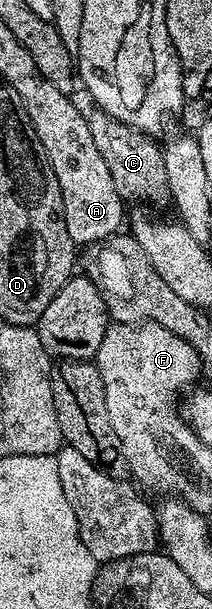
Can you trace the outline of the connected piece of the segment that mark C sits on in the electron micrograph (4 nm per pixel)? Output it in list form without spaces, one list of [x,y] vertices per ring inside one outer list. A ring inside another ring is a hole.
[[[94,108],[88,114],[89,126],[91,127],[91,140],[95,142],[95,147],[99,155],[103,155],[103,163],[107,163],[107,171],[111,171],[111,179],[115,179],[115,191],[126,202],[149,203],[145,201],[169,201],[169,184],[167,183],[167,167],[163,163],[163,149],[160,144],[156,145],[154,138],[148,133],[139,131],[111,115],[107,115],[102,109]]]

